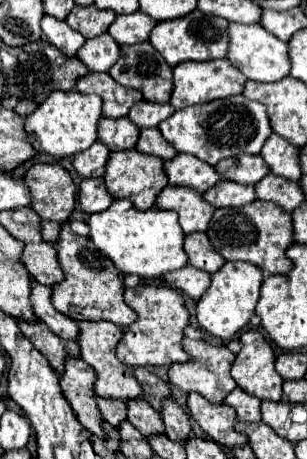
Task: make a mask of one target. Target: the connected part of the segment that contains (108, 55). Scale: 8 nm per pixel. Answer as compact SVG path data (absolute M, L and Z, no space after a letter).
M105 32L87 40L77 58L89 68L89 72L107 72L119 58L119 44Z

